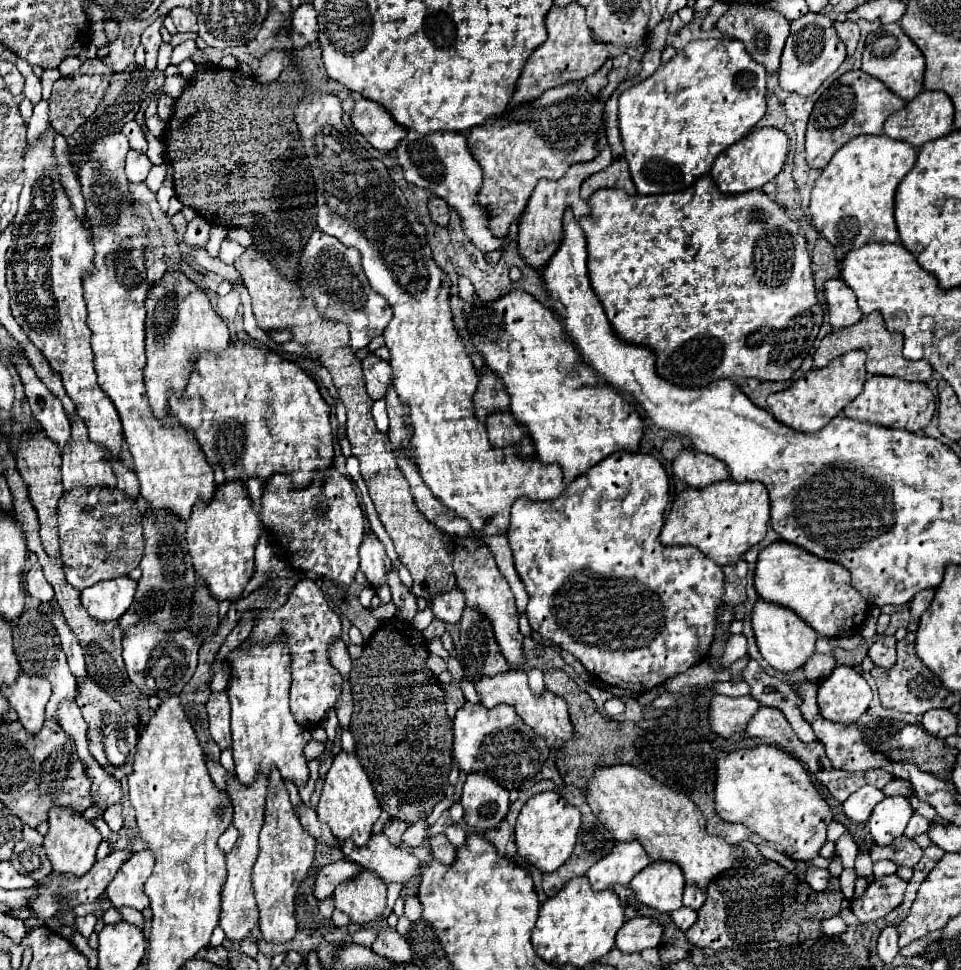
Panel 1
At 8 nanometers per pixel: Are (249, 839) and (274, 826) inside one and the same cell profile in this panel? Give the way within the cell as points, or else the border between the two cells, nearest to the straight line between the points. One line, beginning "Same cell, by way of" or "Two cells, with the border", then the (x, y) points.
Two cells, with the border (259, 918), (258, 906), (254, 895), (252, 873), (260, 850), (259, 836), (264, 824), (268, 777)

